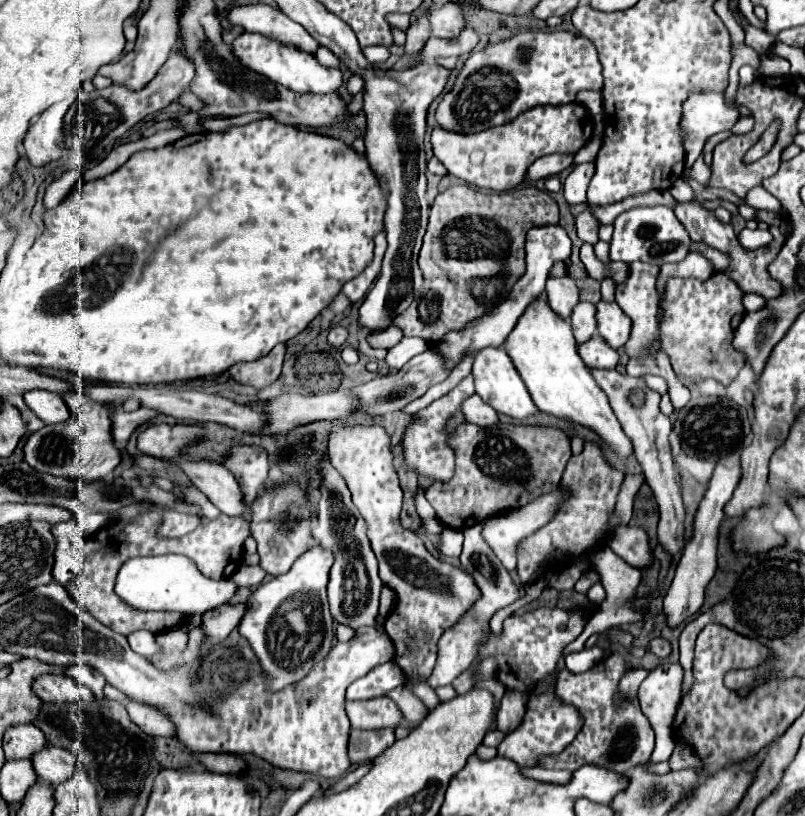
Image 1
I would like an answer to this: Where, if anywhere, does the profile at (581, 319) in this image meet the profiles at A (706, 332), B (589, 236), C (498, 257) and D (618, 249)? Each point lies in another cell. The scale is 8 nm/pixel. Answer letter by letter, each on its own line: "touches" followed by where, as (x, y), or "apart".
A: apart
B: apart
C: apart
D: apart

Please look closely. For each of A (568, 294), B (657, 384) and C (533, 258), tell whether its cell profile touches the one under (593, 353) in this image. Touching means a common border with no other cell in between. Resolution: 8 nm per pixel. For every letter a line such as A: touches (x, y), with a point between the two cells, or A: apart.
A: apart
B: apart
C: apart

